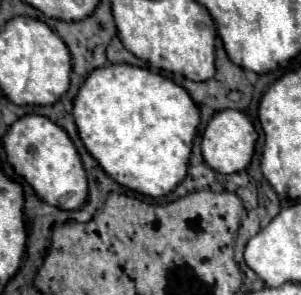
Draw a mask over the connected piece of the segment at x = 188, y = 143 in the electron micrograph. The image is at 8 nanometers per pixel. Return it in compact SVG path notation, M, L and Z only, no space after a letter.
M130 64L98 68L78 90L72 116L88 152L120 186L162 198L184 180L200 114L190 94L162 74Z

